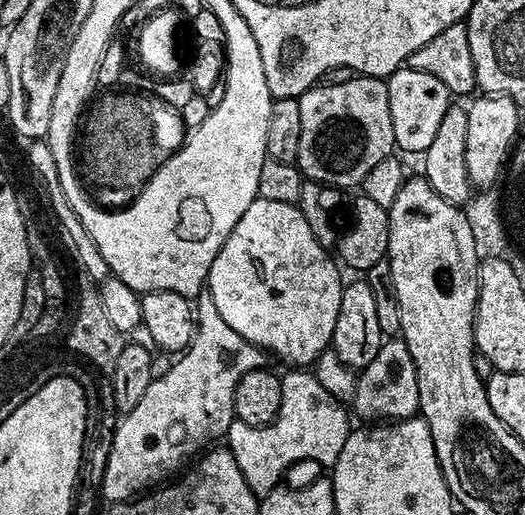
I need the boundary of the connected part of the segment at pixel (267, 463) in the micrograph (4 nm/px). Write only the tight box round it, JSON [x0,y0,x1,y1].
[225,370,353,498]

